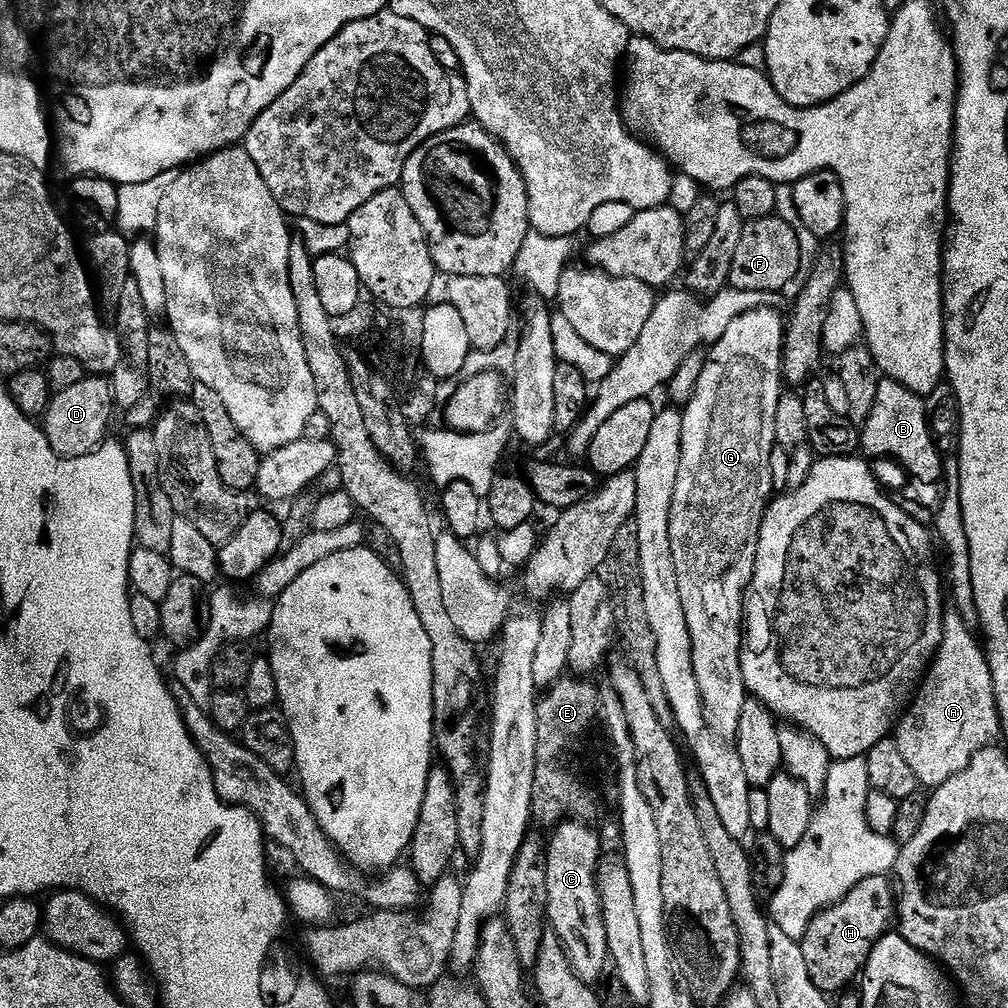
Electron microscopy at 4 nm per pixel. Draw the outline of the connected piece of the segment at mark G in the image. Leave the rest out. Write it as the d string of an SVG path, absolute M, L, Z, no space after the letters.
M755 308L742 314L734 318L734 322L726 326L726 334L722 334L722 338L718 338L718 342L711 345L704 362L702 378L698 378L698 390L694 390L694 398L690 398L690 402L682 410L682 462L678 466L674 502L670 506L670 550L674 554L674 570L678 574L678 594L682 597L682 610L686 610L686 626L690 630L694 678L698 678L698 690L702 694L702 710L706 718L706 726L710 726L710 730L718 738L729 742L735 741L738 734L738 721L742 719L742 706L746 706L750 698L749 690L742 678L740 665L740 648L744 645L746 631L746 593L752 582L752 575L756 573L756 555L760 549L760 531L764 514L768 511L769 503L774 496L770 456L771 451L777 446L774 418L778 414L778 402L782 391L782 353L786 331L785 317L780 317L778 313L776 308Z

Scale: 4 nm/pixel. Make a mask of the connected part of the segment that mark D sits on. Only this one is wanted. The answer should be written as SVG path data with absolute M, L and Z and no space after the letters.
M85 375L82 382L77 382L67 390L53 395L47 414L42 417L42 427L50 446L65 460L82 458L95 452L105 443L108 432L108 419L114 413L112 385L105 377Z

